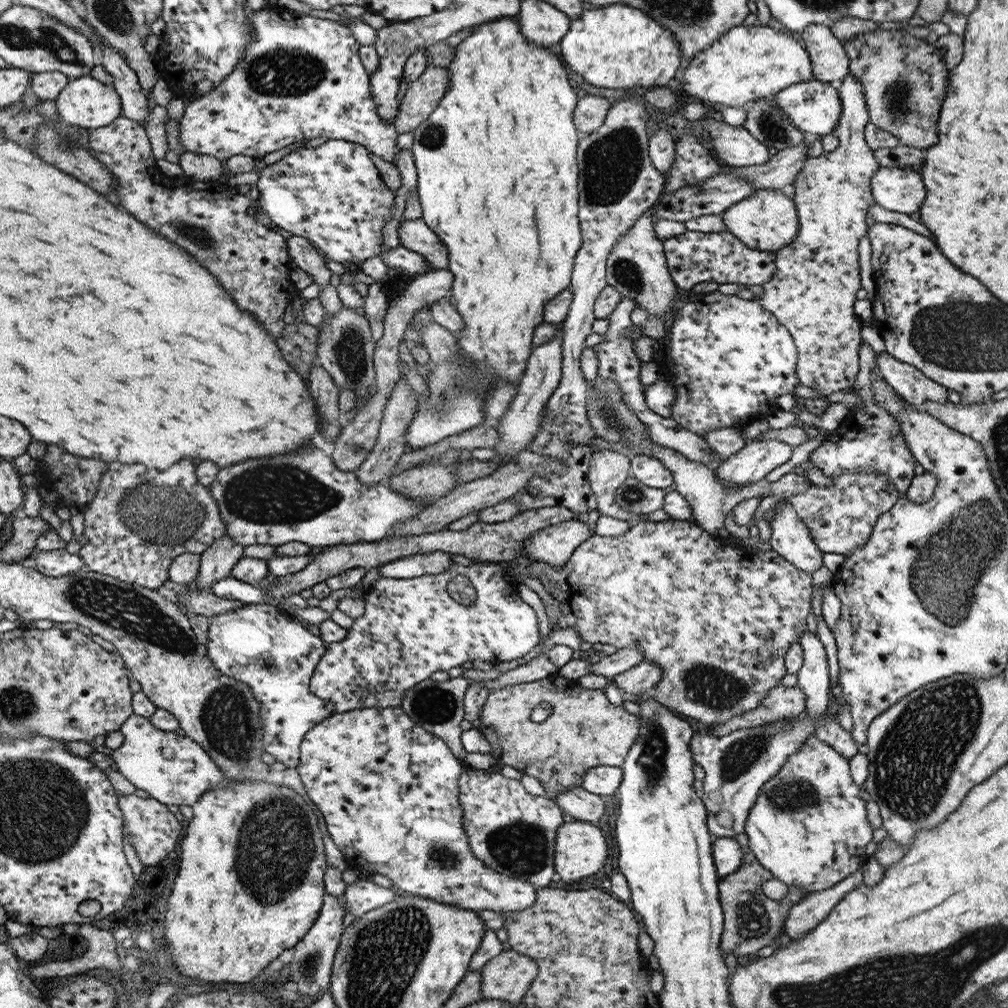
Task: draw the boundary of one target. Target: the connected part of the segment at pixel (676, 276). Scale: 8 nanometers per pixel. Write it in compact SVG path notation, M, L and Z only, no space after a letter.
M687 230L681 236L669 237L662 242L668 270L678 289L691 289L699 282L726 284L766 284L776 274L776 253L756 250L743 244L728 232L693 232Z

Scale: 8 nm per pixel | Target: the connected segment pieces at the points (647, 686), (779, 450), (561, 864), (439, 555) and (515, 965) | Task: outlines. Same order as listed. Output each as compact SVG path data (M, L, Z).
M640 662L636 667L618 674L612 681L626 694L647 694L662 680L661 671L654 663Z
M780 440L748 441L745 448L716 466L716 475L724 485L755 483L788 462L794 448Z
M580 820L562 823L555 838L554 868L557 883L578 882L582 878L596 874L606 862L606 852L608 852L606 838L596 824Z
M434 551L405 556L379 565L377 569L382 577L399 579L440 574L452 564L455 563L450 553Z
M509 949L491 958L480 972L484 999L504 1000L516 1007L536 978L538 964L529 956Z

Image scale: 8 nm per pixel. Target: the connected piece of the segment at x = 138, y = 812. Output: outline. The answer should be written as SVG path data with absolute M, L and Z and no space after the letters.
M121 795L119 804L122 807L123 816L126 818L125 829L127 831L136 855L142 865L149 866L158 864L162 858L166 858L170 850L174 850L180 834L182 834L181 822L174 818L174 813L170 812L165 804L154 798L138 798L135 795Z

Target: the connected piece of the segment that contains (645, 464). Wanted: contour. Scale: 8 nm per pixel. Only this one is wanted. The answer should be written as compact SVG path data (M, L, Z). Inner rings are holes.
M638 454L632 456L630 472L630 476L650 488L673 488L672 472L656 458Z

